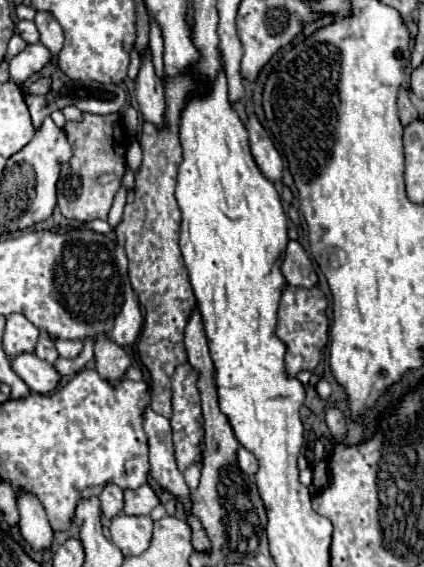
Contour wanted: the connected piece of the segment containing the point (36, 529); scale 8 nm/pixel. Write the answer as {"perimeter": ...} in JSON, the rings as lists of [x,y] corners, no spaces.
{"perimeter":[[[19,490],[17,494],[17,510],[19,510],[19,528],[23,538],[35,548],[43,550],[49,548],[53,540],[53,530],[49,526],[47,514],[39,498],[31,492]]]}

